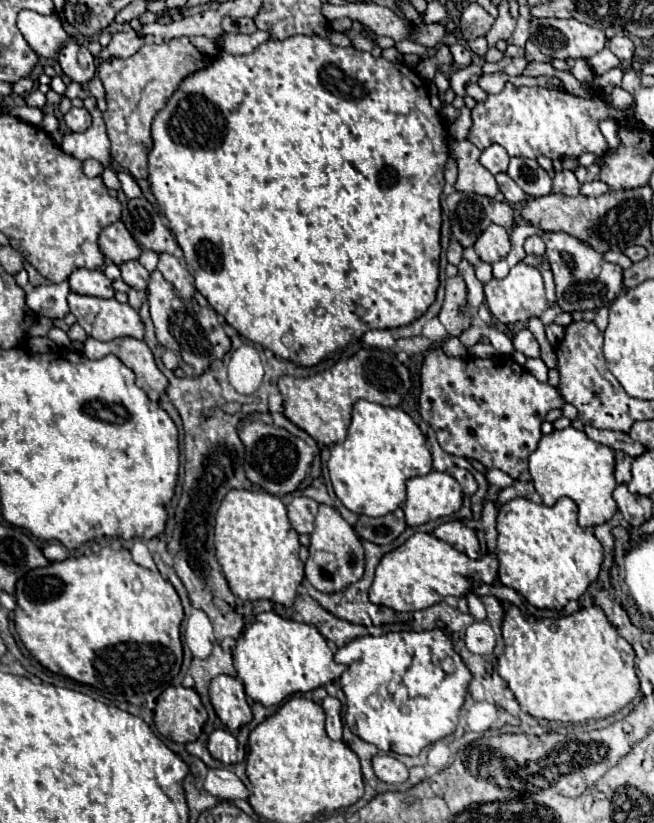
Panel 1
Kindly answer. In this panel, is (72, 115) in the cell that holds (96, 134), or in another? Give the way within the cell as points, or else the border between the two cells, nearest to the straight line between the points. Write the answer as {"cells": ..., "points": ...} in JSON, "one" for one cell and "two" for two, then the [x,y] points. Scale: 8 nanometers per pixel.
{"cells":"two","points":[[71,132],[85,132],[92,125],[92,115],[89,115],[88,110],[86,110],[86,107],[84,107]]}

